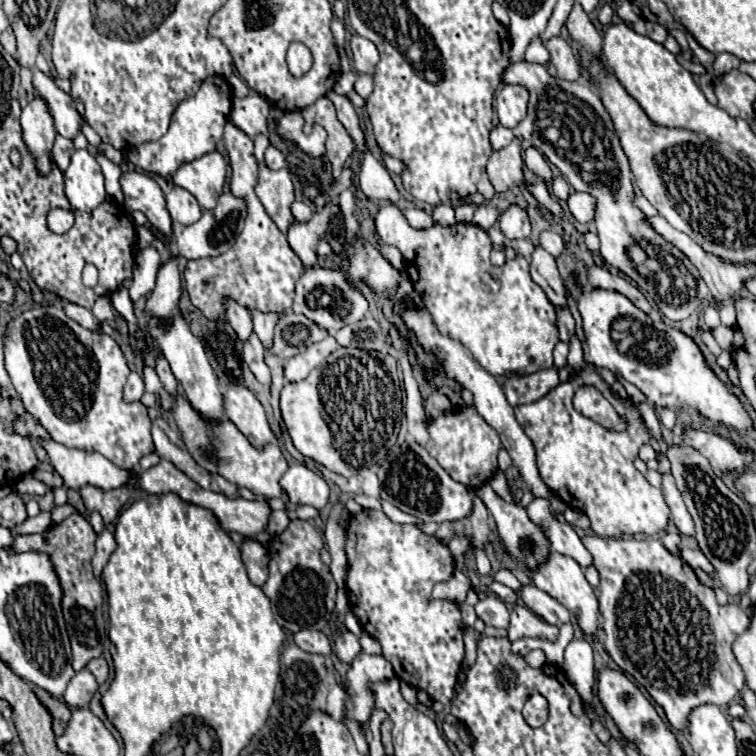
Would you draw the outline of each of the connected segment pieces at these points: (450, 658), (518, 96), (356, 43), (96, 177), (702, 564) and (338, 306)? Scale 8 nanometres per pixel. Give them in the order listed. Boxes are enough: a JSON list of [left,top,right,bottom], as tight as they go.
[[346,509,464,703],[496,85,528,129],[350,35,380,75],[64,149,106,211],[684,549,716,577],[294,267,368,333]]

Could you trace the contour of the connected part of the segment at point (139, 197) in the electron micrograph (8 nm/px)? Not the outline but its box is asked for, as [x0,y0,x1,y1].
[120,169,172,233]

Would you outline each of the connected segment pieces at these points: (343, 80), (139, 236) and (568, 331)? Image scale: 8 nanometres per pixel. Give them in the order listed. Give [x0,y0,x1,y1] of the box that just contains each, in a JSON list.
[[334,72,358,96],[136,226,153,249],[558,309,574,343]]

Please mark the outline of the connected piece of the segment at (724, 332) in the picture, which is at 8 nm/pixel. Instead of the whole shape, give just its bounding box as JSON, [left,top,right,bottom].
[712,327,734,351]

